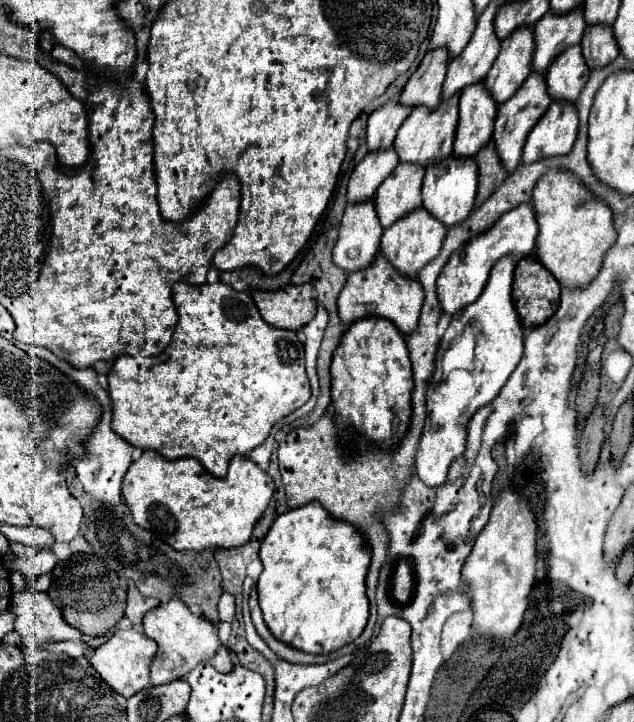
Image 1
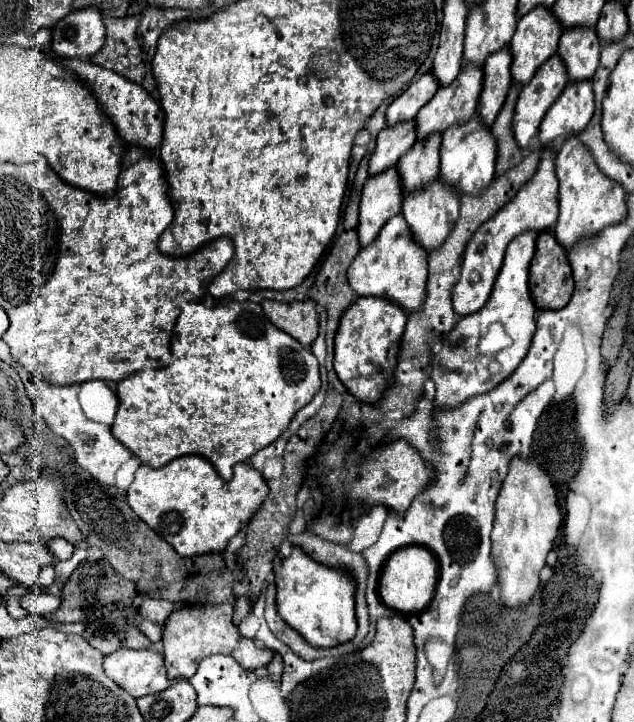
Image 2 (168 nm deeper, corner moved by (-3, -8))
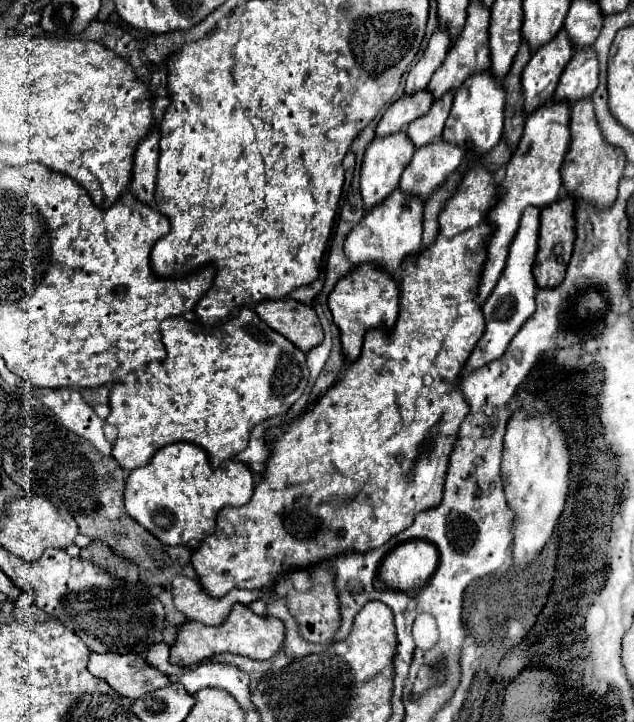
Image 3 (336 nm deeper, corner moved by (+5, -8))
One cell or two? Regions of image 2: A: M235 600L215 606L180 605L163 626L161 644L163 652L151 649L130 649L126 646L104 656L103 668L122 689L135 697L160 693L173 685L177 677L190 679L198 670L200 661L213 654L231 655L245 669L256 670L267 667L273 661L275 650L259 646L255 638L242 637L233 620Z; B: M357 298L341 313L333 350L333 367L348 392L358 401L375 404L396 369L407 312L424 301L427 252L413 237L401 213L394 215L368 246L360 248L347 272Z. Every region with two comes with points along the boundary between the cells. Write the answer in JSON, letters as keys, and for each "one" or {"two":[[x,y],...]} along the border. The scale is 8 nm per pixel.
{"A":{"two":[[162,653],[166,673],[172,680]]},"B":{"two":[[357,297],[384,296],[394,300],[406,312]]}}

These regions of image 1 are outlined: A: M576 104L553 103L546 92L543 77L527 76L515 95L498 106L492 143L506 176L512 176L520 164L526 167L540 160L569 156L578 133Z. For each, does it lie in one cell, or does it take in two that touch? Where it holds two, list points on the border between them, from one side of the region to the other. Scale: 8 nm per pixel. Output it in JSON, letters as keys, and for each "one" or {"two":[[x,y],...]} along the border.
{"A":{"two":[[553,103],[526,135],[521,151],[522,163]]}}

